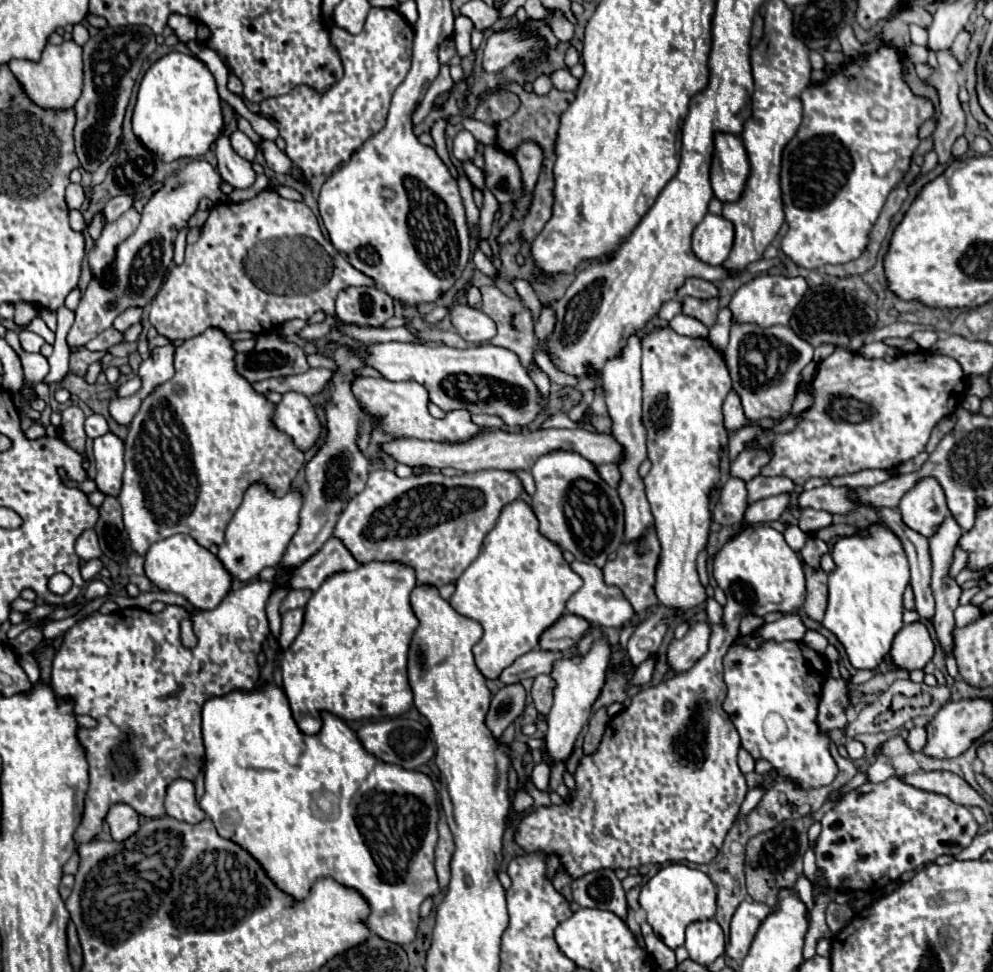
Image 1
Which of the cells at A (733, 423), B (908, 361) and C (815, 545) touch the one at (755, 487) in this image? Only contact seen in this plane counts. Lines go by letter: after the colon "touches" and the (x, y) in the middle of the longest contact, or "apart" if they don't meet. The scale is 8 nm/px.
A: apart
B: touches (779, 475)
C: apart

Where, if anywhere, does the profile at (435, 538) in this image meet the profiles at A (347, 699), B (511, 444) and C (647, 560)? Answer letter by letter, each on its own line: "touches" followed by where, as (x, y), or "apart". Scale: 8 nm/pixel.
A: touches (394, 562)
B: touches (490, 468)
C: apart

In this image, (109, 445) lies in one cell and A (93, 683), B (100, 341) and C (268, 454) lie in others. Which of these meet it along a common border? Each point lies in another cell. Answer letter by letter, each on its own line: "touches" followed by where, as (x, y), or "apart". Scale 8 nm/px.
A: apart
B: apart
C: touches (123, 471)

